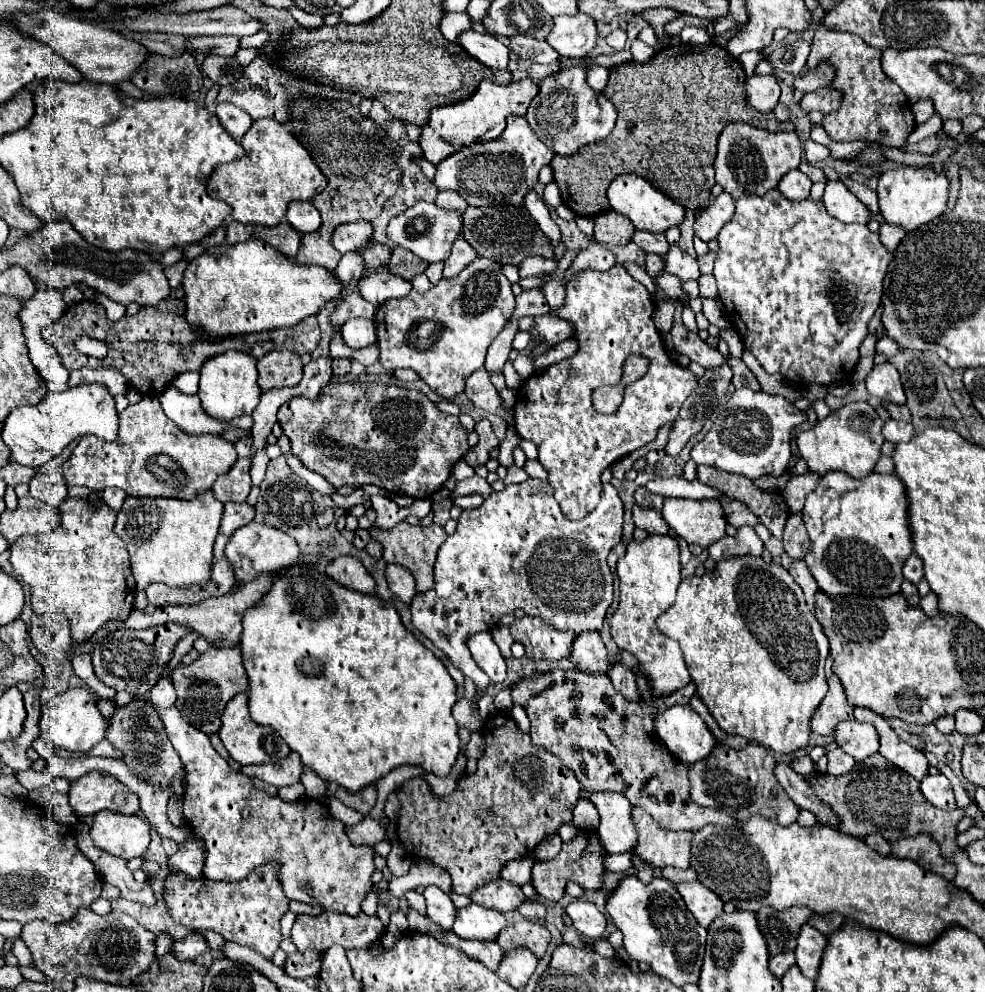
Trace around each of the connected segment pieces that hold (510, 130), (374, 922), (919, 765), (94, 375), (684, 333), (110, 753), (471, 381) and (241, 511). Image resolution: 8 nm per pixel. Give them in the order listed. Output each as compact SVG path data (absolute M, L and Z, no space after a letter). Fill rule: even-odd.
M508 117L508 127L496 141L472 143L446 157L436 167L436 189L452 189L474 207L522 205L522 199L538 183L538 171L552 161L554 153L530 129L524 117Z
M322 911L318 917L312 915L298 915L292 927L292 941L298 947L298 951L314 951L314 953L326 953L326 949L330 949L332 945L340 945L344 949L352 949L352 947L366 947L376 943L382 935L384 935L386 927L384 923L376 917L376 915L364 915L358 913L356 917L344 915L344 913L334 913L334 911Z
M856 707L854 717L864 723L872 723L880 735L880 749L878 753L886 757L890 763L896 767L904 769L908 775L912 775L916 781L920 781L928 773L928 759L922 751L914 749L912 745L904 743L894 729L884 721L882 715L866 709L866 707Z
M82 367L78 371L70 371L68 387L78 387L84 383L102 383L110 389L112 395L120 395L130 389L126 379L116 369L86 369L86 367Z
M674 323L670 335L672 335L672 341L674 341L674 349L678 353L690 357L690 361L702 365L704 369L720 367L724 363L724 355L716 347L702 341L696 333L688 331L682 323Z
M100 741L100 745L96 745L96 747L92 747L92 749L88 751L88 755L90 755L90 757L112 757L112 759L122 759L122 757L120 757L120 751L118 751L112 743L108 743L108 741Z
M480 369L476 373L472 373L466 381L466 389L464 393L468 395L468 399L478 407L478 409L484 409L488 413L494 413L494 415L506 415L508 411L502 409L500 405L500 395L496 391L496 387L490 383L490 377L488 377L488 371L486 369Z
M226 503L220 521L220 533L230 537L238 527L248 525L252 519L254 519L254 507L250 507L248 503Z

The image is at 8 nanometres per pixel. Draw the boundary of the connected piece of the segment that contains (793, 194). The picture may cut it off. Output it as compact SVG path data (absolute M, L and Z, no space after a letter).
M798 169L786 173L786 175L780 179L780 183L778 183L778 191L780 191L786 199L790 199L790 201L808 199L810 189L812 189L812 181L808 179L808 175L804 175L804 173L798 171Z

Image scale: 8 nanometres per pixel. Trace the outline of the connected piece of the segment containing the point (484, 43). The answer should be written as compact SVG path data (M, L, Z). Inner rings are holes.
M464 31L458 35L456 43L476 61L480 61L482 65L490 67L490 69L506 69L508 67L508 47L488 35L488 33L480 33L480 31Z

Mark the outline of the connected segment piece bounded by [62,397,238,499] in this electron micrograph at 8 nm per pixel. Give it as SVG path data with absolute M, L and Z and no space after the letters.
M144 397L136 405L128 405L120 415L120 431L116 441L104 441L94 435L84 435L76 445L72 457L64 463L62 471L68 485L84 485L94 491L104 491L106 487L120 487L132 497L176 497L176 499L190 499L198 493L208 491L216 477L226 473L238 459L236 449L230 441L222 439L220 435L188 435L178 431L178 427L164 415L158 399Z

